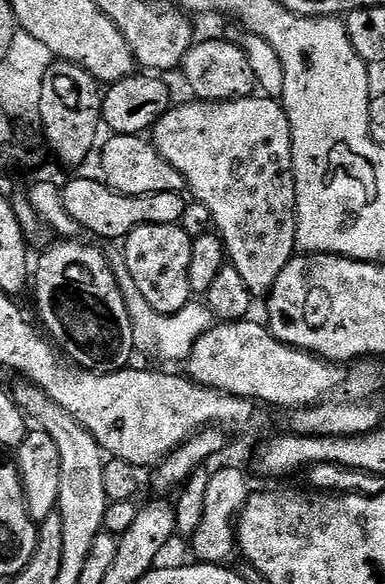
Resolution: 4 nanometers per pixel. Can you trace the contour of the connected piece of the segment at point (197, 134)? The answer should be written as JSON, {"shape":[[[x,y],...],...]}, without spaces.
{"shape":[[[257,98],[232,99],[231,101],[223,101],[222,103],[188,101],[189,103],[183,104],[182,107],[177,107],[177,105],[170,106],[165,116],[151,128],[151,142],[164,159],[171,161],[171,165],[175,165],[175,169],[179,169],[179,173],[183,173],[188,194],[196,202],[207,205],[207,209],[211,209],[213,227],[216,234],[221,237],[221,244],[225,246],[225,258],[228,266],[238,271],[239,277],[243,277],[247,289],[254,297],[265,297],[268,296],[270,289],[275,285],[279,273],[283,273],[283,269],[287,269],[287,265],[294,259],[295,252],[297,251],[297,190],[295,189],[295,181],[293,180],[291,125],[289,124],[289,118],[284,106],[276,98],[273,98],[274,100]]]}

